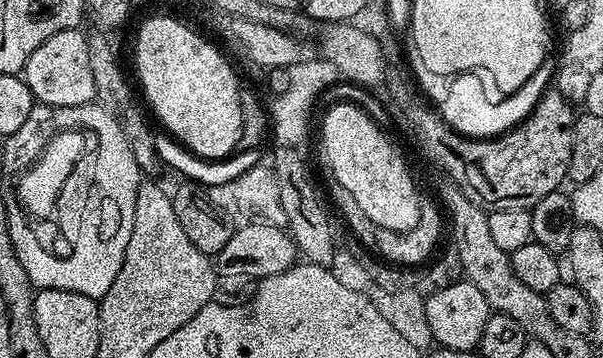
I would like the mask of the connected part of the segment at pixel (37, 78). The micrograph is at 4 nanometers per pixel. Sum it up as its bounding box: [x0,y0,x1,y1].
[21,28,95,107]

